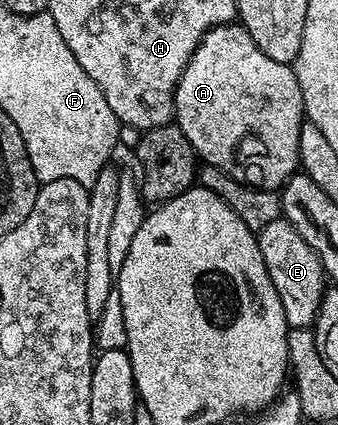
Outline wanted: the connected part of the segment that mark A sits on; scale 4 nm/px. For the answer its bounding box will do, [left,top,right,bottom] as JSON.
[173,22,305,190]

